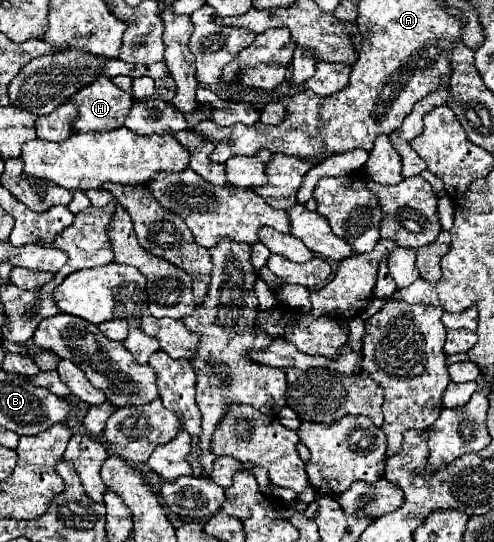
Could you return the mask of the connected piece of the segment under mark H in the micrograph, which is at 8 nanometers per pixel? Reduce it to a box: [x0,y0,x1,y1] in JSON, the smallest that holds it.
[70,77,134,133]

